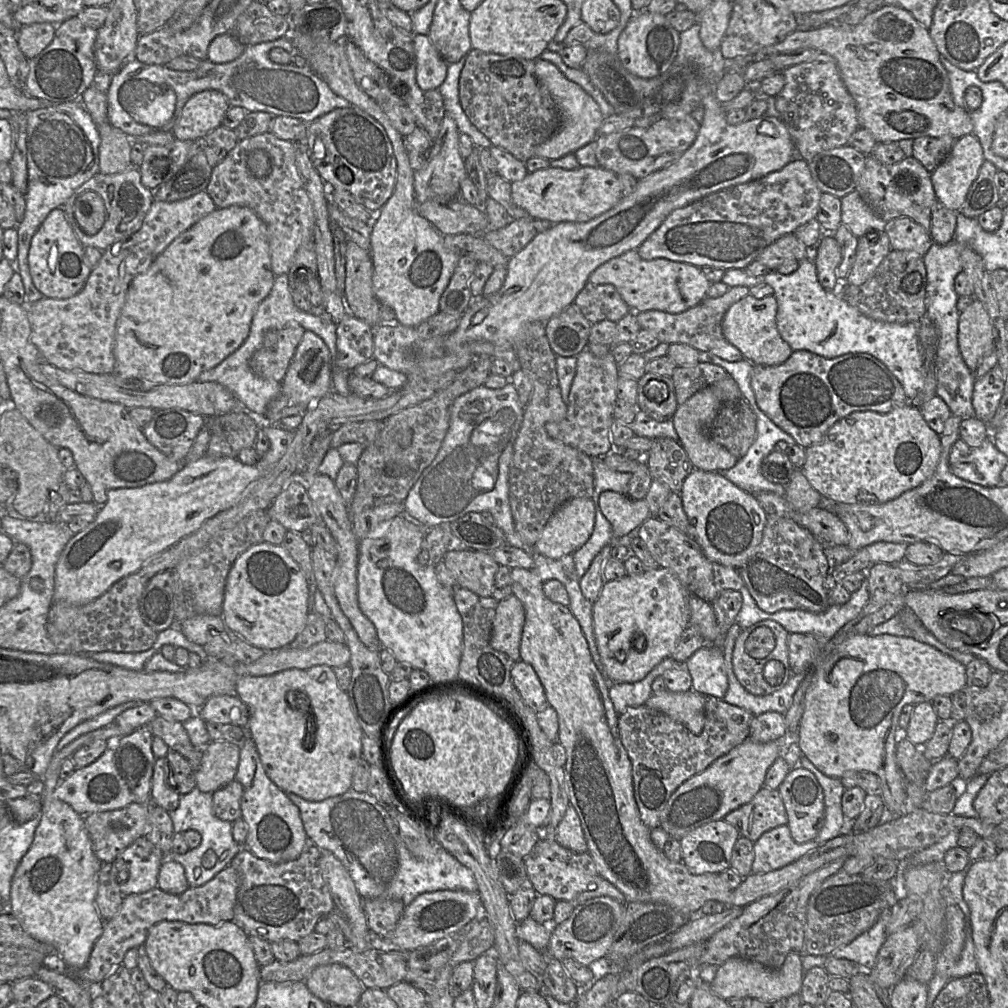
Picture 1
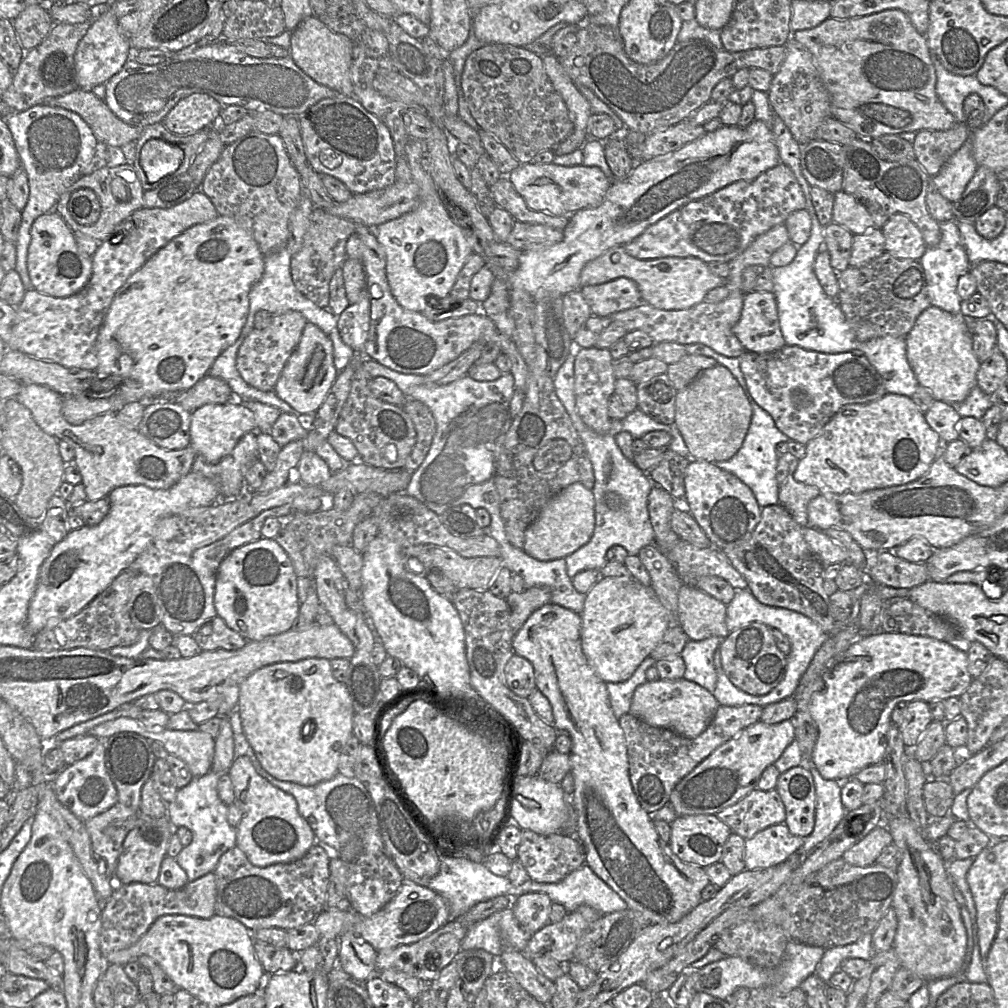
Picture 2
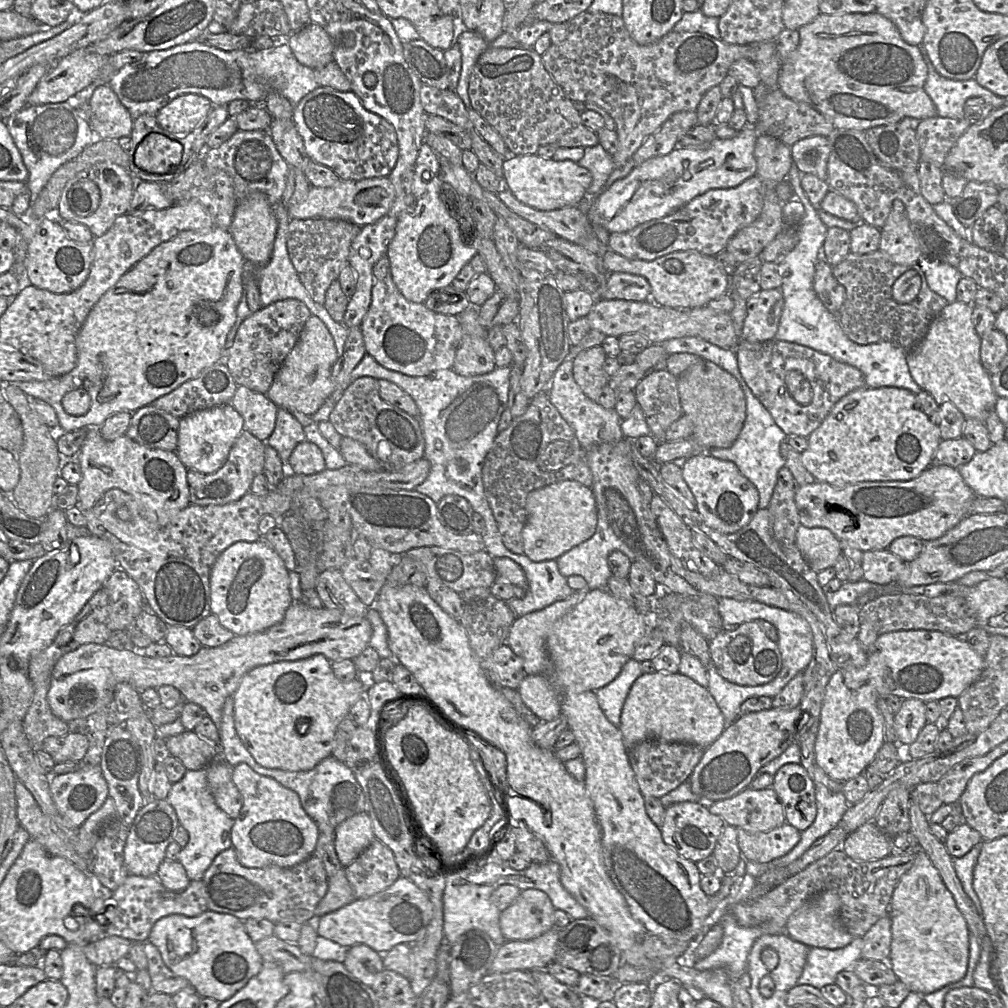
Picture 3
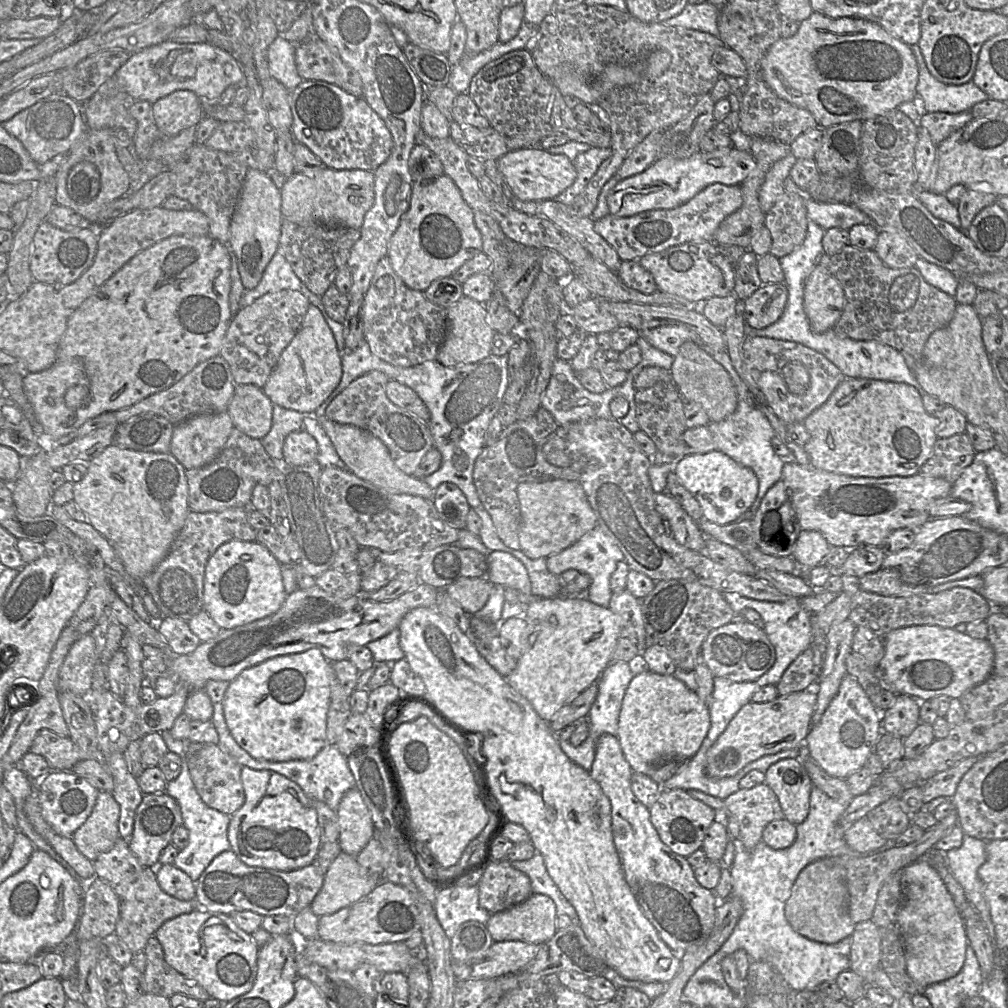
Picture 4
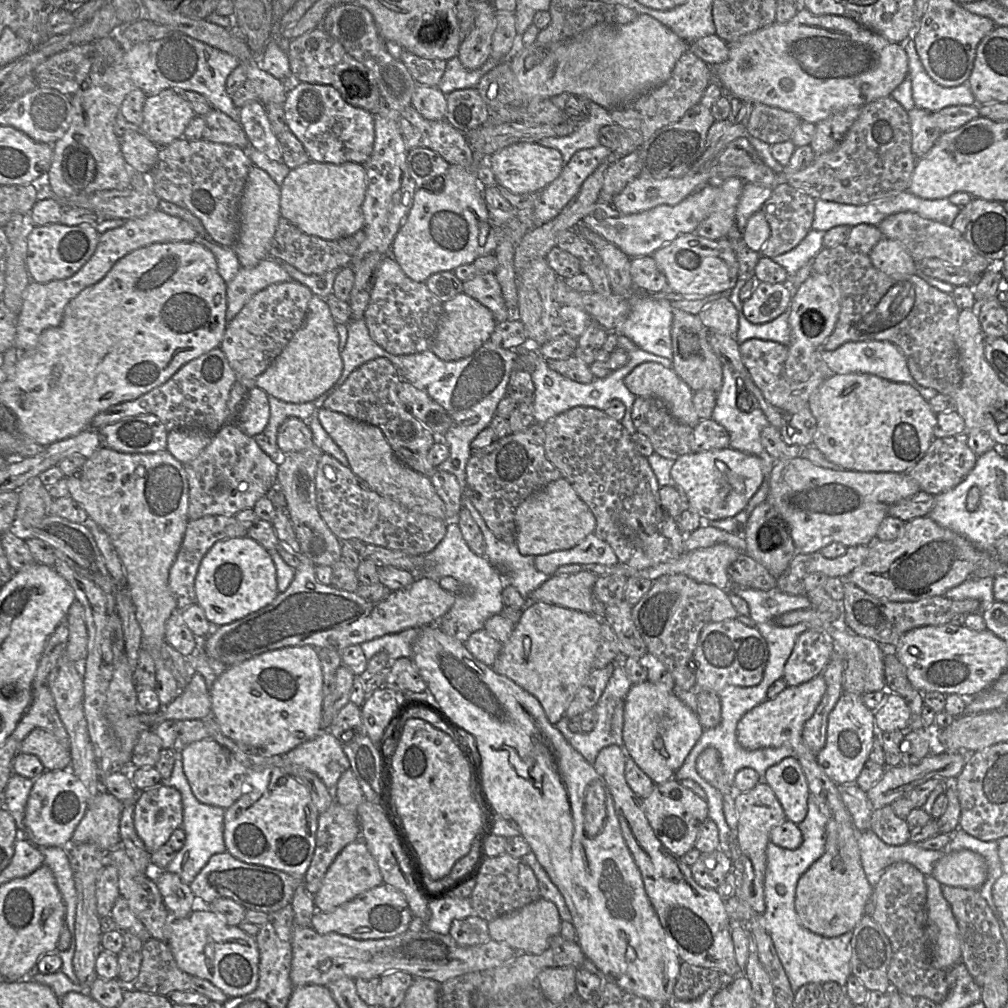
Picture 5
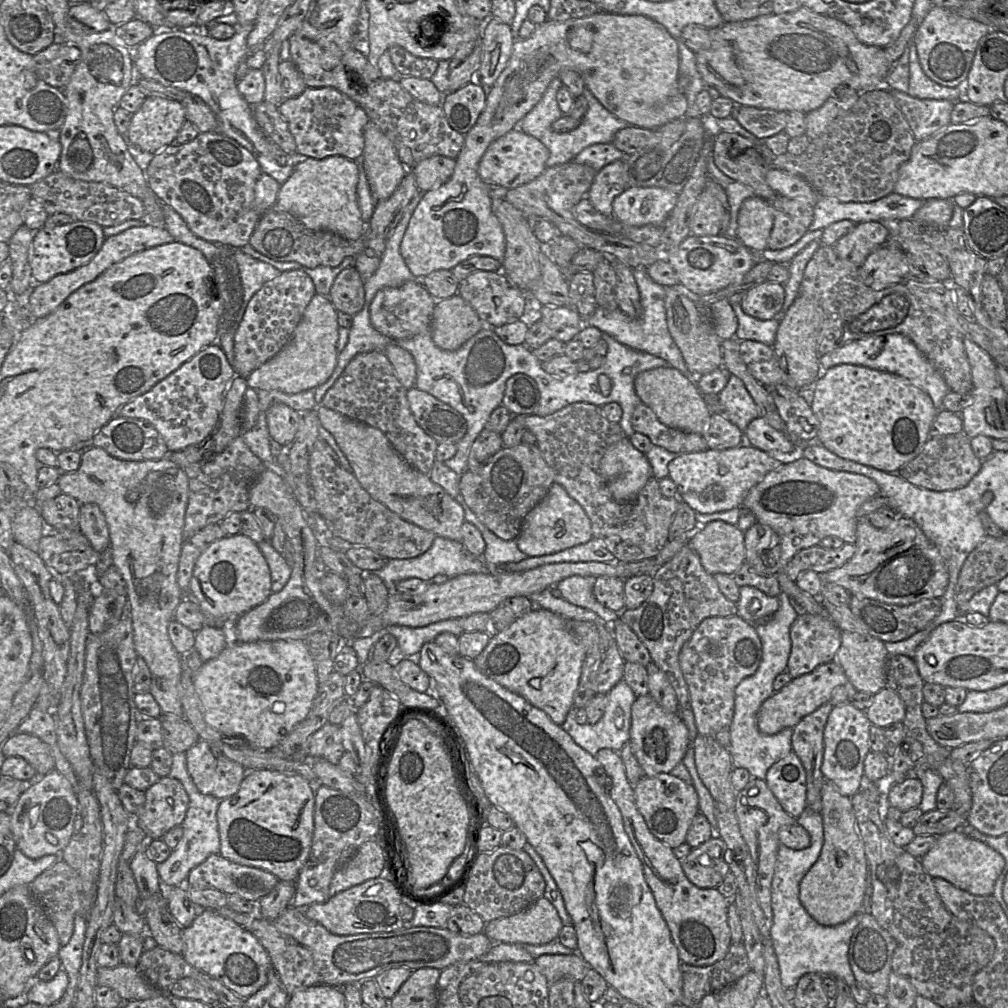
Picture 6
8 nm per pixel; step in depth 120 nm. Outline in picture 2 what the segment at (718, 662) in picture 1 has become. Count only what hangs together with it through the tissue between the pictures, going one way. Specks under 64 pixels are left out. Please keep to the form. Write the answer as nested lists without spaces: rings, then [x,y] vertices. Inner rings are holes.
[[[717,636],[700,641],[689,639],[681,652],[686,666],[683,677],[699,684],[712,694],[717,683],[714,654],[723,639]]]

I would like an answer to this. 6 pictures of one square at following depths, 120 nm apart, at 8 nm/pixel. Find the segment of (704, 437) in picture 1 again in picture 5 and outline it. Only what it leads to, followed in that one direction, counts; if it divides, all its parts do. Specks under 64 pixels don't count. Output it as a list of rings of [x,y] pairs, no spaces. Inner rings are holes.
[[[680,309],[673,310],[671,330],[673,344],[672,369],[693,392],[710,389],[718,393],[722,386],[722,363],[710,347],[708,331],[698,314],[694,315]]]

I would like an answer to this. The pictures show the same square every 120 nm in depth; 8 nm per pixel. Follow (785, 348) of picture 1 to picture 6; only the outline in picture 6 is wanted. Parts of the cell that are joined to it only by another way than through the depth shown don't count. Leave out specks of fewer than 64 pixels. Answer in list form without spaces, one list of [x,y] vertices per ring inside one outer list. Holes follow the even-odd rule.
[[[764,281],[745,293],[741,306],[746,314],[756,319],[771,320],[781,315],[784,300],[784,284]]]

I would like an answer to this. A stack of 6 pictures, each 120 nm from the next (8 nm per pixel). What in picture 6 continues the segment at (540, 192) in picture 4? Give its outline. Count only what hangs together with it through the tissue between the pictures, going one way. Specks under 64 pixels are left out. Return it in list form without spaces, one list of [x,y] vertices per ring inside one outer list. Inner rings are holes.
[[[517,127],[489,145],[480,160],[478,174],[485,183],[514,189],[537,178],[546,169],[549,155],[542,142]]]

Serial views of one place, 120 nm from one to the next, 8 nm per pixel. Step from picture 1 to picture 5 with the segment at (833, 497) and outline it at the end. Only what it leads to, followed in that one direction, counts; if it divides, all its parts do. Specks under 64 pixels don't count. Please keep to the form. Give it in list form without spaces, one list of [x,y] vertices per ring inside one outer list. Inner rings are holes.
[[[868,373],[830,374],[810,395],[808,406],[816,420],[812,445],[843,470],[908,472],[922,459],[934,439],[936,414],[908,383],[891,382]]]

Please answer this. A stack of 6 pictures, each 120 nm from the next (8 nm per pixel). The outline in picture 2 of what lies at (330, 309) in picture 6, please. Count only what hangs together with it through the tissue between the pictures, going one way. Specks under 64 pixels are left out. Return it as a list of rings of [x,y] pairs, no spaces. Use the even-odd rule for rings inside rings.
[[[307,322],[301,339],[285,364],[273,390],[298,413],[316,413],[336,380],[337,374],[331,339],[317,325]]]

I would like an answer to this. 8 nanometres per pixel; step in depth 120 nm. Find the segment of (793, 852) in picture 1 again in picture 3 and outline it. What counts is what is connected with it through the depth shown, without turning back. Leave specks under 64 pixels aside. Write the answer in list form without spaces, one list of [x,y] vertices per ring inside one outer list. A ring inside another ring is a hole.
[[[787,822],[754,834],[741,828],[736,828],[736,832],[743,859],[757,863],[769,863],[786,855],[801,838],[801,832]]]

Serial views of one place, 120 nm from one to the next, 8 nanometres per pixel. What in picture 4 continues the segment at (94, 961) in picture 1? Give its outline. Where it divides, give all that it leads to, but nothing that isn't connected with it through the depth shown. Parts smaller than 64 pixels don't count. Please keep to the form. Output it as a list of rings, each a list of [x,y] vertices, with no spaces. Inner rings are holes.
[[[143,868],[139,877],[120,900],[119,915],[120,918],[139,927],[141,934],[153,936],[165,921],[189,913],[197,907],[195,899],[179,900],[164,892],[157,882],[155,868]]]

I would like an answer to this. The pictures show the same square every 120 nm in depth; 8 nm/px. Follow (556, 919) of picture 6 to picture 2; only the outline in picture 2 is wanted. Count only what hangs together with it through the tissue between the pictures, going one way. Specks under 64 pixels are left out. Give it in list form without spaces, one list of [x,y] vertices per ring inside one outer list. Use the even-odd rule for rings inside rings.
[[[528,892],[514,898],[511,908],[520,927],[534,934],[549,922],[552,904],[545,893]]]

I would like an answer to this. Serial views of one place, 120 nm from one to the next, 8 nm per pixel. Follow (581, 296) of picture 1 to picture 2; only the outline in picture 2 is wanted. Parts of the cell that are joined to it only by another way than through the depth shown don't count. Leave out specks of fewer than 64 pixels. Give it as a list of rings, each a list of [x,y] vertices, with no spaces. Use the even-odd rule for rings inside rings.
[[[626,277],[584,286],[579,291],[589,305],[591,315],[604,318],[642,303],[637,283]]]

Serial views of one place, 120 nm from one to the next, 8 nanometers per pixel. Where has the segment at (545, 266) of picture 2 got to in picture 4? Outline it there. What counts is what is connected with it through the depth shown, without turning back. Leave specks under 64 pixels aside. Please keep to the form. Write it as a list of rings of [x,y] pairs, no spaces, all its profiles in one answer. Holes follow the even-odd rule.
[[[728,147],[713,152],[697,152],[685,159],[664,157],[657,159],[643,172],[620,180],[608,193],[609,213],[628,217],[647,210],[673,209],[714,183],[741,185],[756,168],[751,152]]]

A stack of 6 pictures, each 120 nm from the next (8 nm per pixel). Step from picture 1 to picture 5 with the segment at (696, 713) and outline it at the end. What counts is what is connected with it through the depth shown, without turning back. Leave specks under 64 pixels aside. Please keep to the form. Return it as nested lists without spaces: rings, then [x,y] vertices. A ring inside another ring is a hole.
[[[647,680],[633,685],[629,690],[624,705],[625,752],[655,784],[664,783],[674,777],[703,731],[696,712],[665,685]]]

